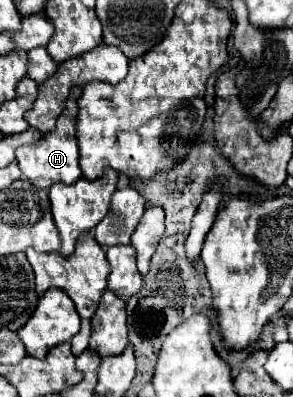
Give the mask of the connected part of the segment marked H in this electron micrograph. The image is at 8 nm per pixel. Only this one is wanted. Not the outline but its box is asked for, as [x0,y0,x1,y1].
[16,89,82,189]

